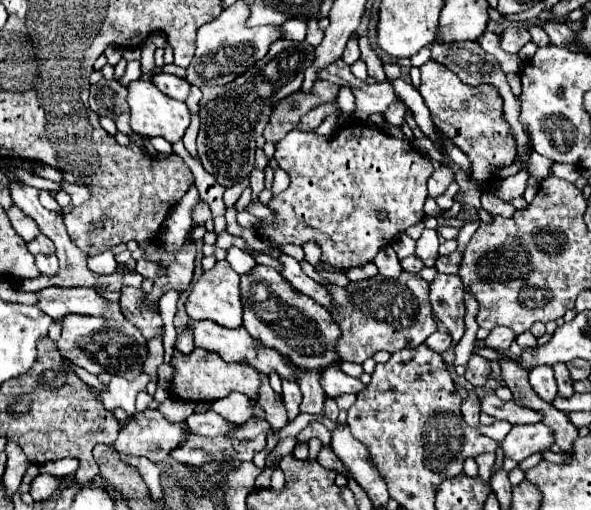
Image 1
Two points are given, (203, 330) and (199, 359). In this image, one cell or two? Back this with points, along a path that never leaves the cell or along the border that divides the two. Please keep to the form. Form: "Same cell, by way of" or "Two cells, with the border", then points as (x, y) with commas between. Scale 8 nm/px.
Two cells, with the border (196, 346), (214, 351), (225, 361), (244, 362), (245, 365), (253, 366), (260, 374)

